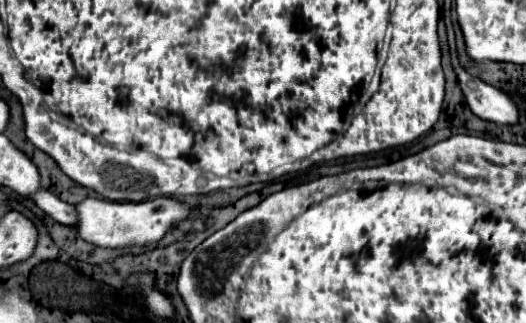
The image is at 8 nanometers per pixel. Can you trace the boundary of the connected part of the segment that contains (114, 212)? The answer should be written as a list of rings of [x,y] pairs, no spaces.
[[[156,197],[142,203],[116,203],[104,199],[84,199],[76,205],[80,213],[80,225],[76,225],[80,237],[96,247],[126,249],[126,247],[148,247],[160,241],[168,227],[184,221],[190,215],[190,207],[172,197]]]

